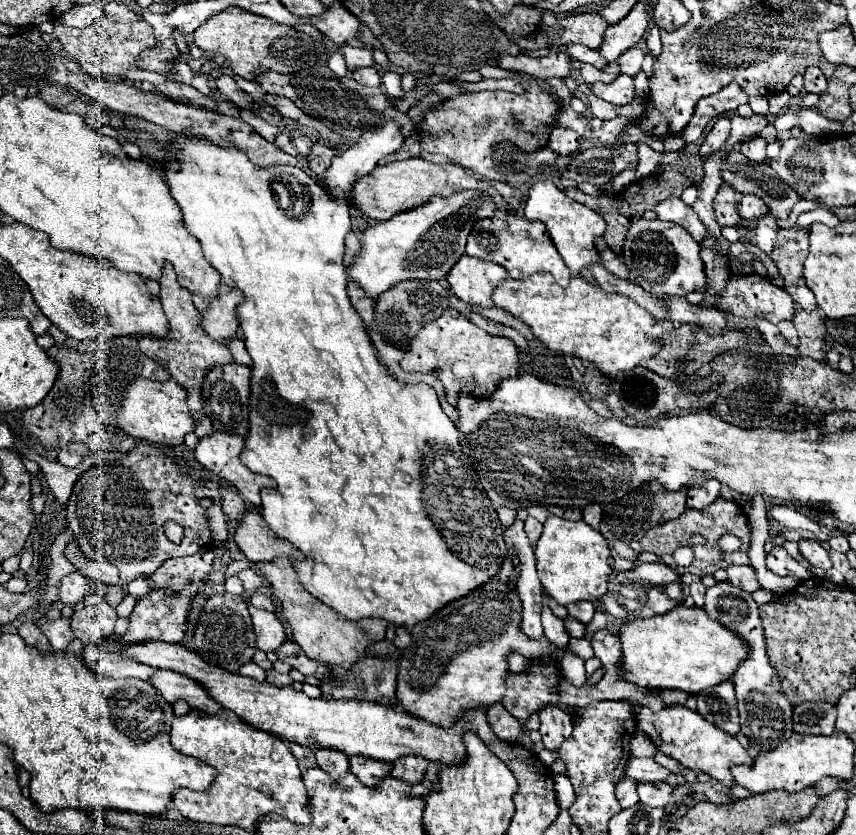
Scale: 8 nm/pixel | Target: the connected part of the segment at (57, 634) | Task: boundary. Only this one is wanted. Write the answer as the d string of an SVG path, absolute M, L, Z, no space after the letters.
M59 618L53 622L45 622L41 626L43 634L49 638L49 644L55 652L65 652L65 648L75 640L75 634L71 630L71 624L67 618Z

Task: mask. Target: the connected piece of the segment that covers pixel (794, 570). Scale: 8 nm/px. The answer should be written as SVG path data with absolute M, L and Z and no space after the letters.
M777 546L767 554L767 568L777 576L793 576L797 582L803 582L809 578L809 572L803 564L799 564L795 558L787 554L785 548Z

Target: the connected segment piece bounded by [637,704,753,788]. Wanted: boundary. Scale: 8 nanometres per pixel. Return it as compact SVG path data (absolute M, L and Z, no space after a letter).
M679 704L665 706L665 710L661 710L657 714L651 712L649 708L639 710L637 726L639 726L639 730L643 730L653 740L653 744L663 754L671 756L673 760L677 760L685 768L709 774L713 780L721 782L725 788L735 786L735 778L729 772L731 766L737 766L737 764L751 766L753 764L753 758L737 742L735 736L715 728L711 722L707 722L703 716L699 716L699 712L693 712L693 710L679 706Z

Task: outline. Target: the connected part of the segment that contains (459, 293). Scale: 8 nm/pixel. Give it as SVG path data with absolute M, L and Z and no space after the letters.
M467 254L459 258L447 274L449 288L459 300L485 308L493 308L491 294L503 278L507 278L507 270L503 270L499 264L479 260Z

